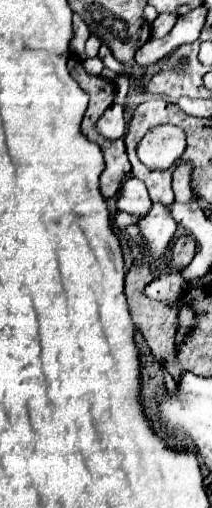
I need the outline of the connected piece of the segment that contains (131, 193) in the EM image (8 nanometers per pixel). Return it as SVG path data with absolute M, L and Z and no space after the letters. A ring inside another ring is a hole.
M127 177L117 195L117 209L141 217L149 211L149 207L151 207L151 199L147 187L139 179Z

